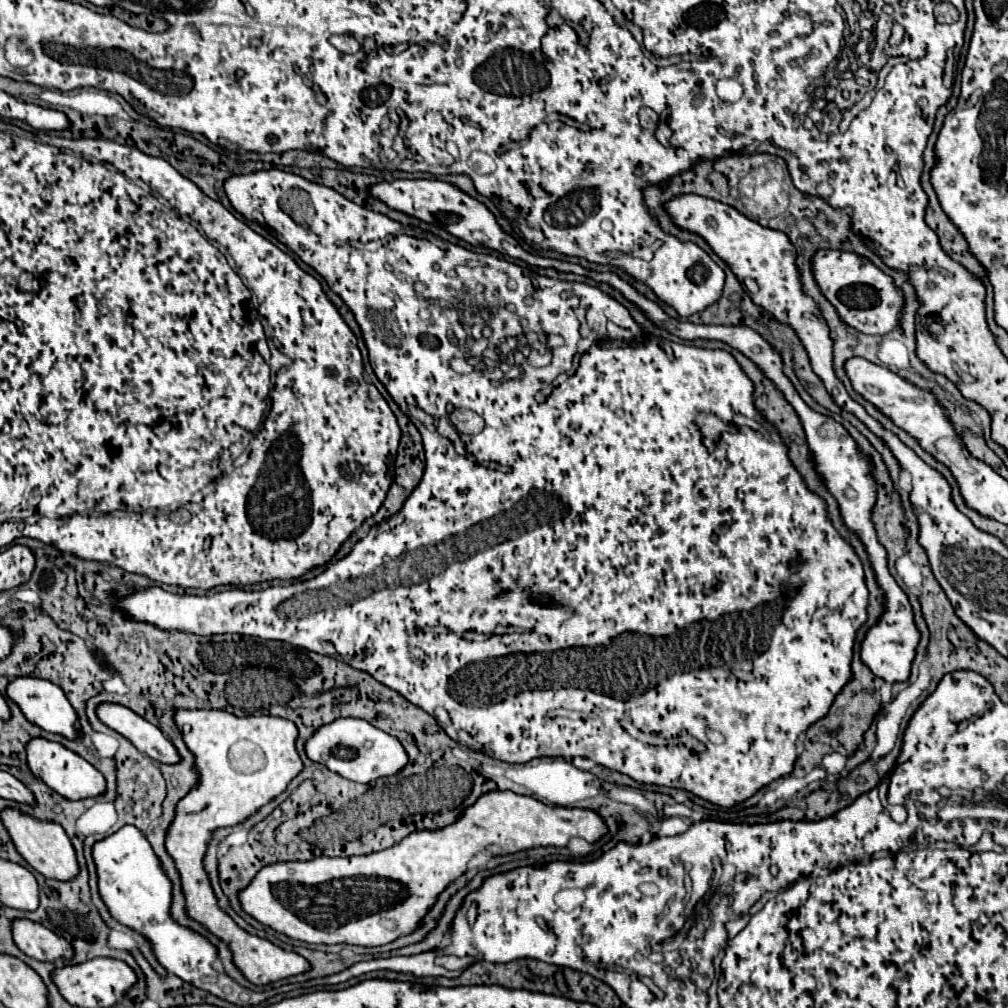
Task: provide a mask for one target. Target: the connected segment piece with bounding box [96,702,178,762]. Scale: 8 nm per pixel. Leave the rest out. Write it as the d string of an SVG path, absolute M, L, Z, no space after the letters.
M104 702L98 704L96 716L108 728L128 738L138 750L146 752L152 760L178 762L178 752L172 746L172 742L164 738L164 734L154 724L150 724L142 716L136 716L136 712L132 712L130 708L124 708L122 704L114 704L114 702Z

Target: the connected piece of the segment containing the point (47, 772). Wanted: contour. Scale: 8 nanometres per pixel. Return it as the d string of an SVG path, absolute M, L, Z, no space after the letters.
M36 736L36 738L30 738L28 744L24 744L24 752L26 752L26 760L28 760L32 774L44 780L52 790L56 790L64 798L80 800L88 796L98 796L106 790L104 776L90 762L86 762L82 756L68 750L60 742L52 742L42 736Z

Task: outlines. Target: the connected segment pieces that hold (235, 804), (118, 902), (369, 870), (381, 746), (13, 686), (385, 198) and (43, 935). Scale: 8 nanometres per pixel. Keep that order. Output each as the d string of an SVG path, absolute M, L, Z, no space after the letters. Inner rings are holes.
M184 710L174 712L176 726L188 750L194 754L198 772L196 784L174 808L174 820L166 830L166 850L172 856L180 874L182 892L186 896L186 914L206 926L214 936L228 944L232 962L252 984L268 984L308 970L308 960L296 952L286 952L276 944L252 936L242 930L230 916L226 916L212 892L210 880L204 872L202 858L212 830L220 826L232 826L246 820L260 806L282 794L288 782L302 770L302 760L296 752L296 726L286 718L274 716L244 716L236 718L224 710ZM260 748L260 750L252 750Z
M126 824L118 832L106 836L104 840L94 842L92 858L94 858L96 874L98 874L98 892L100 892L102 902L106 904L108 912L112 914L112 918L118 920L120 924L132 928L134 932L142 934L150 942L156 960L168 972L176 974L184 982L188 982L188 984L192 984L192 986L196 986L196 988L200 988L208 994L214 994L222 1000L228 1000L232 1004L254 1006L254 1004L260 1004L260 1002L281 993L298 988L346 982L354 976L360 976L360 974L366 974L366 972L372 972L372 970L396 970L396 972L410 972L414 976L422 976L422 952L420 952L420 954L412 954L412 956L392 956L392 958L376 958L376 960L368 960L368 962L358 962L358 964L354 964L354 966L350 966L350 968L338 972L338 974L326 976L326 978L308 980L305 983L290 983L279 988L252 992L250 988L236 984L224 972L218 972L216 968L212 968L212 964L216 960L216 950L206 938L198 936L196 932L192 932L188 928L178 926L170 918L172 884L166 878L166 874L162 872L160 862L158 862L156 854L152 852L152 846L148 844L144 834L136 826Z
M510 790L486 792L476 804L464 808L460 820L448 828L436 832L416 830L380 852L268 864L268 868L260 868L248 888L238 892L238 900L246 914L294 940L382 946L412 932L438 892L466 870L472 854L486 852L486 846L496 844L512 854L534 846L566 846L572 836L596 842L604 834L606 824L592 810L548 806Z
M338 718L330 724L320 726L306 740L304 750L312 762L324 764L328 770L332 770L348 780L362 782L362 784L376 780L380 776L396 774L408 762L408 756L406 756L402 744L394 736L390 736L390 734L374 728L366 720L358 720L358 718Z
M16 676L14 680L8 682L6 694L12 702L18 704L18 708L22 710L26 720L30 720L32 724L38 724L46 732L62 734L66 738L78 738L80 736L80 732L74 728L74 722L76 722L74 708L70 706L62 688L52 684L50 680L40 680L40 678L34 678L34 676Z
M392 180L392 182L370 184L368 192L372 198L384 202L388 208L404 212L408 216L414 216L426 224L436 224L436 226L444 228L446 232L450 232L452 236L456 236L456 238L460 238L472 246L484 244L486 248L496 250L504 256L518 258L518 260L524 260L524 262L528 262L532 266L540 266L540 268L556 268L558 272L576 274L576 270L584 270L582 266L576 266L570 262L560 262L560 260L534 256L534 254L526 252L522 246L518 246L518 242L512 236L502 232L496 218L486 210L486 206L482 206L478 200L470 198L468 194L460 192L456 186L452 186L448 182L440 182L440 180Z
M28 918L12 920L12 936L16 946L26 956L36 960L56 962L56 960L70 958L70 952L72 952L72 946L64 938L56 936L52 930Z

